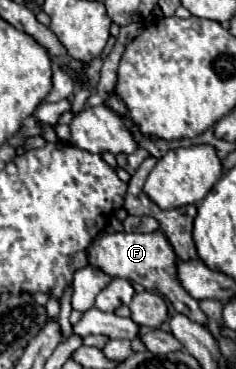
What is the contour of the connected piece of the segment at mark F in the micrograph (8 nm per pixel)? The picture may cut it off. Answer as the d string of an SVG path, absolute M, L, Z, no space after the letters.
M153 231L153 233L101 233L89 245L87 257L89 257L89 265L99 267L107 275L123 277L123 279L129 279L129 281L145 287L147 291L161 293L169 303L173 303L175 311L189 315L189 319L193 319L201 325L207 323L207 317L199 309L197 301L181 287L181 281L177 279L177 265L175 265L177 257L175 257L171 243L165 239L165 235L161 231Z

